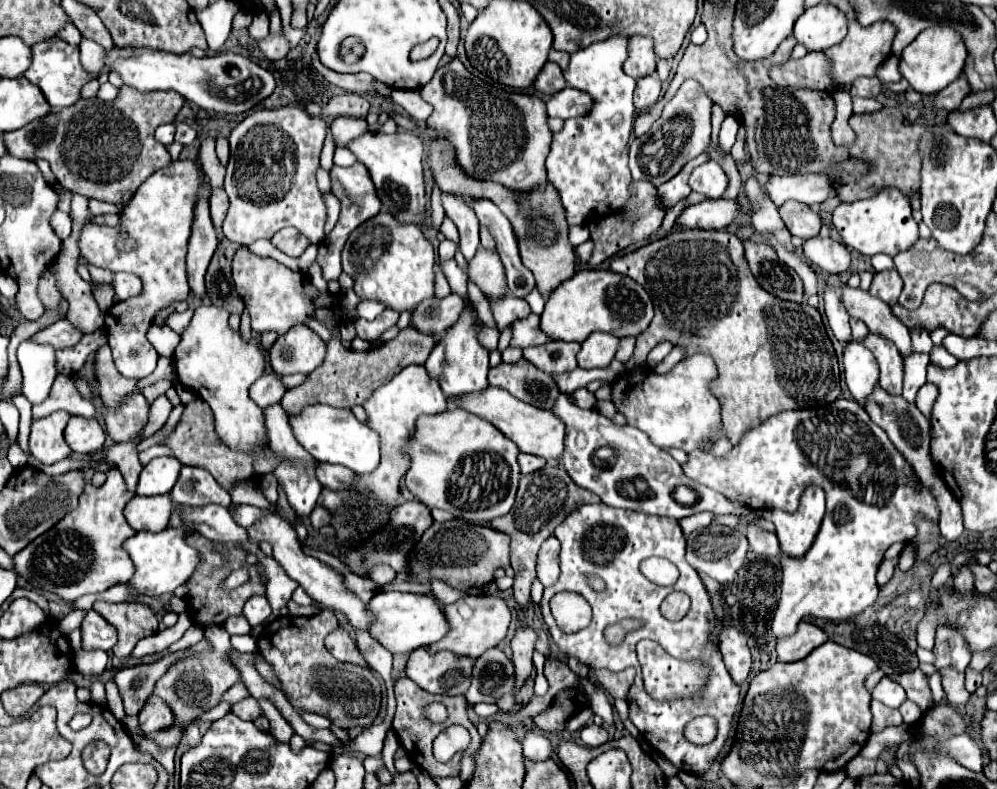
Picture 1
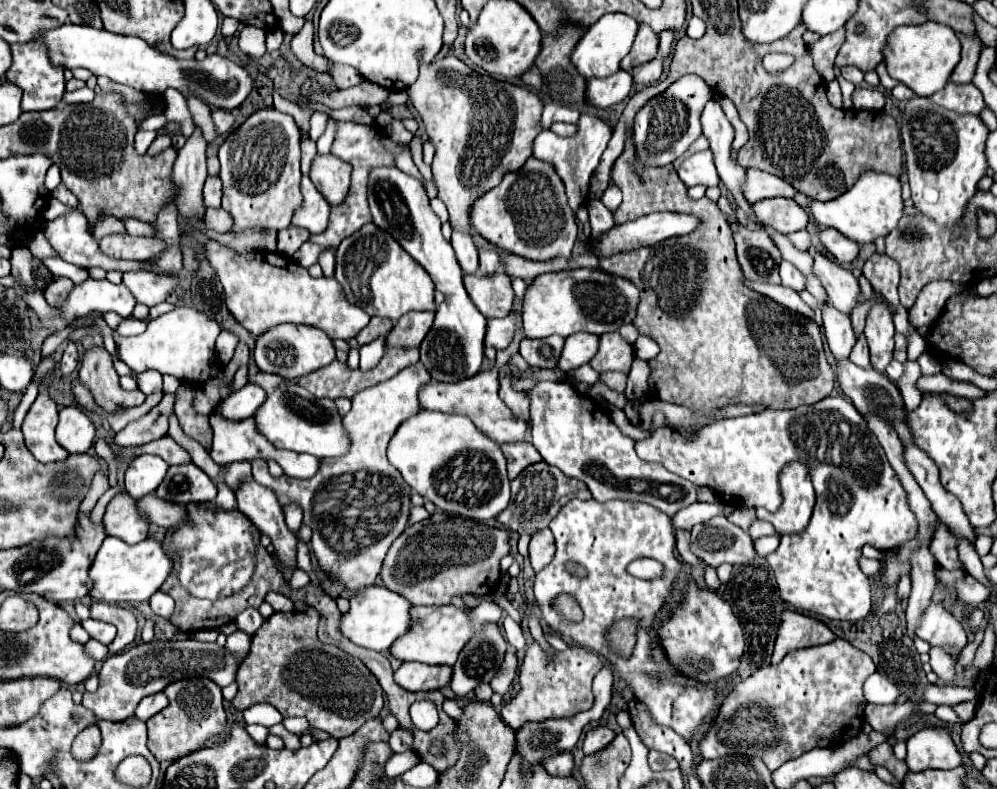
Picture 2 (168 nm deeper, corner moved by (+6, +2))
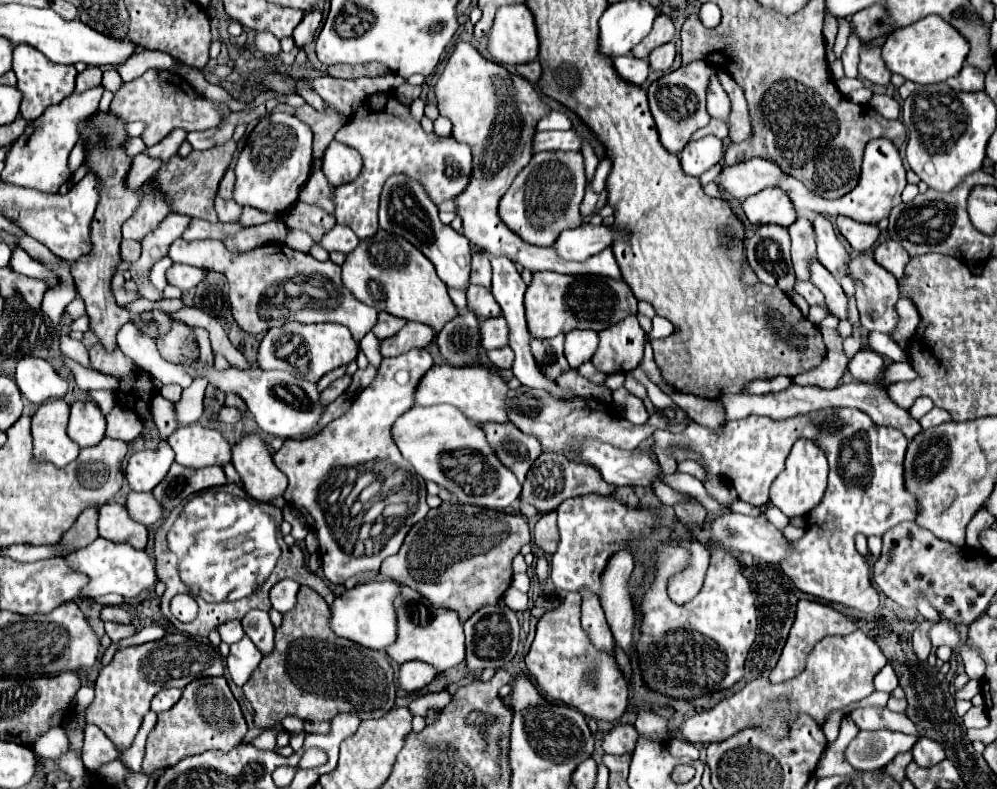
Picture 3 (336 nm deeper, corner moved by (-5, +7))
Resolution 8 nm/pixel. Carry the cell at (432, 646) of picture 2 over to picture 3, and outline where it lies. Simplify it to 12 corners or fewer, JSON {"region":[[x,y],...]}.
{"region":[[402,587],[398,639],[386,649],[446,671],[464,661],[452,609]]}

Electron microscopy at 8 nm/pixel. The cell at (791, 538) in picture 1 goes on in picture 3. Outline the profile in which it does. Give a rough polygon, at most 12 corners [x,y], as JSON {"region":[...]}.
{"region":[[798,439],[770,501],[788,517],[808,515],[824,497],[828,461]]}

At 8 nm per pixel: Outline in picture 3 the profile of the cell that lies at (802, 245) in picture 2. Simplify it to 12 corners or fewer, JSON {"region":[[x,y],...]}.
{"region":[[800,215],[788,227],[796,279],[808,279],[816,259],[812,217]]}

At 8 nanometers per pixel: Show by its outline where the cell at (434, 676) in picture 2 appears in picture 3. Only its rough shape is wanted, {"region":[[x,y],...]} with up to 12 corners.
{"region":[[422,661],[400,667],[400,685],[406,691],[424,689],[440,671]]}

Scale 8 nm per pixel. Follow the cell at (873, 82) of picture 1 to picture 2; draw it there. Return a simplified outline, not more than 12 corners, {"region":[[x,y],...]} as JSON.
{"region":[[843,66],[841,74],[845,80],[859,86],[863,72],[855,66]]}

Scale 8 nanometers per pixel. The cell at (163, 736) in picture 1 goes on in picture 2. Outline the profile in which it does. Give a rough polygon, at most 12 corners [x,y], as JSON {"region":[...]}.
{"region":[[179,680],[147,720],[147,748],[173,762],[223,732],[221,688]]}

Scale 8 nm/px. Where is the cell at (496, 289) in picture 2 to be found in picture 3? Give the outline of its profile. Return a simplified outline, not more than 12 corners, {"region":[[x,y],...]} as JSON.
{"region":[[470,285],[468,307],[478,317],[502,315],[490,289]]}

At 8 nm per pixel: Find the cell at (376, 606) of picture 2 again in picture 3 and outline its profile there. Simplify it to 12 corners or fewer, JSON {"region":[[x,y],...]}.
{"region":[[368,581],[332,605],[332,631],[370,649],[396,641],[396,581]]}

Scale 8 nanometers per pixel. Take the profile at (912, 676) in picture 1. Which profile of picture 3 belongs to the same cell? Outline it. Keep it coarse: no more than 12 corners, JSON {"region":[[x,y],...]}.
{"region":[[968,681],[956,699],[970,701],[980,693],[978,681]]}

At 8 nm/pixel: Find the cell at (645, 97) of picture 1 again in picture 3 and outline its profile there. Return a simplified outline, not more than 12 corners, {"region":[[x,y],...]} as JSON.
{"region":[[674,41],[660,45],[648,57],[652,71],[666,71],[676,57]]}

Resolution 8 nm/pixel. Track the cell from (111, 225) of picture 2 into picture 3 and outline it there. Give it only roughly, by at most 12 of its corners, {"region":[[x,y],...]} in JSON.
{"region":[[148,189],[140,209],[122,227],[142,241],[168,215],[168,203]]}

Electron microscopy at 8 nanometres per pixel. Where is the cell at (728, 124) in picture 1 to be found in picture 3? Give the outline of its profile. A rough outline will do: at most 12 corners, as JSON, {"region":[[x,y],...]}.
{"region":[[716,77],[708,89],[710,117],[730,125],[730,99]]}

